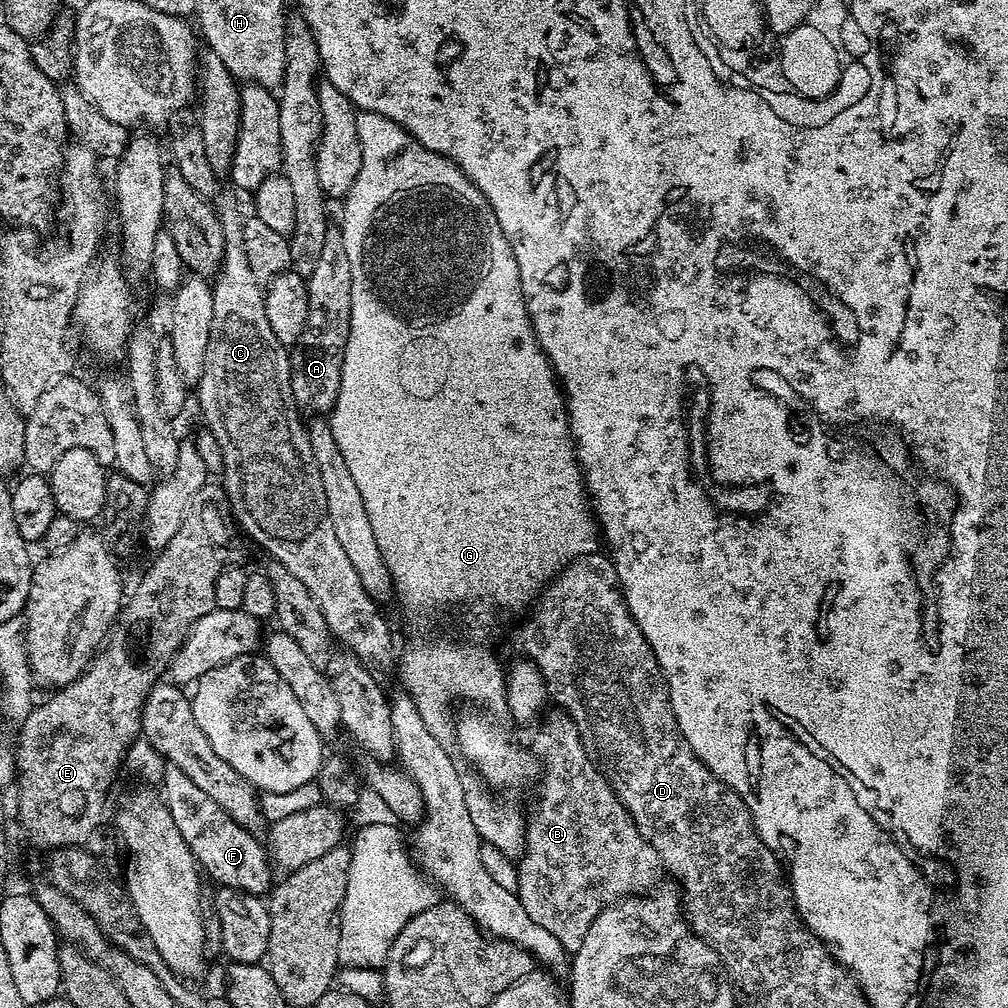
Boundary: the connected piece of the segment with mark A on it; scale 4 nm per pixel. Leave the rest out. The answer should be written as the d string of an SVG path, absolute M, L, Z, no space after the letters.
M329 227L318 262L306 279L308 317L300 335L299 346L293 347L290 352L292 393L296 407L305 413L328 414L336 404L342 384L344 347L350 334L350 258L346 254L339 227Z

